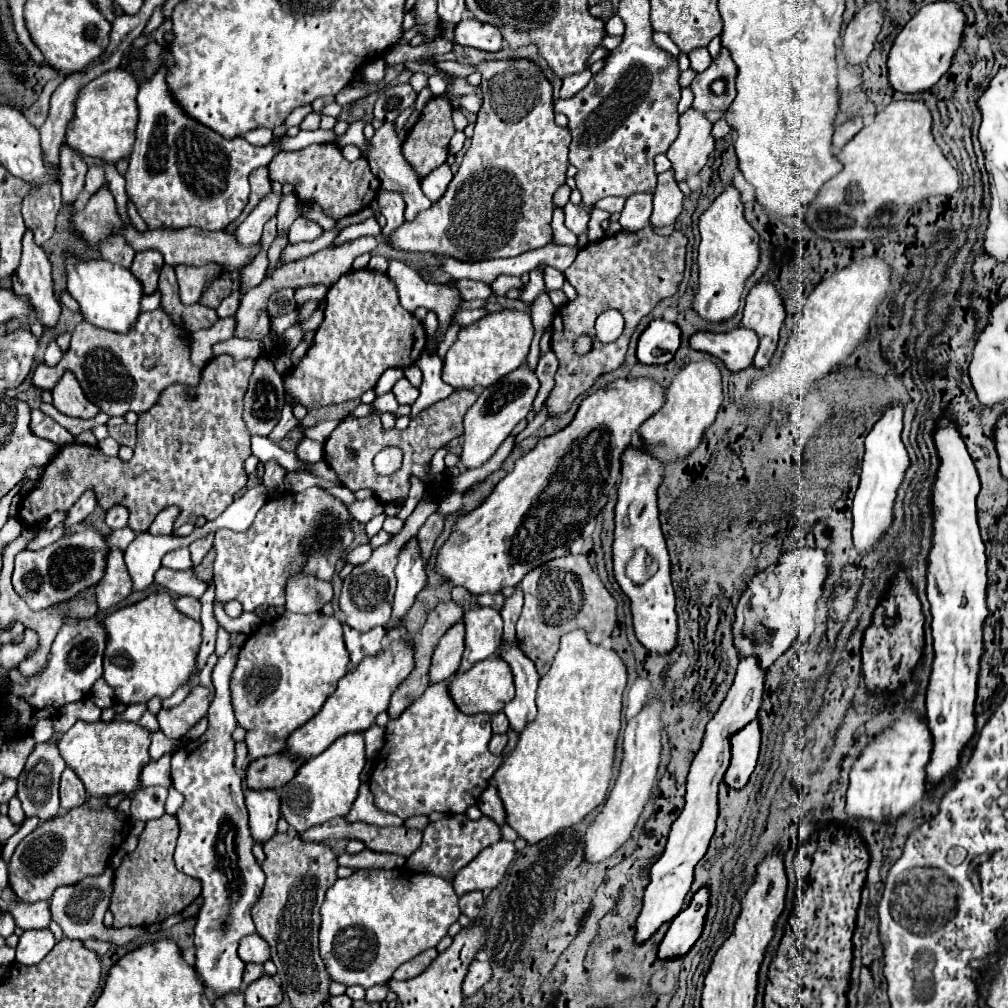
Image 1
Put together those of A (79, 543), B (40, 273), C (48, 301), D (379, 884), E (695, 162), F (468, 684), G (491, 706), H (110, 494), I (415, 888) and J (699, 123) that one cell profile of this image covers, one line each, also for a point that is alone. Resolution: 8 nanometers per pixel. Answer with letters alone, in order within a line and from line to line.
A
B C
D I
E J
F G
H

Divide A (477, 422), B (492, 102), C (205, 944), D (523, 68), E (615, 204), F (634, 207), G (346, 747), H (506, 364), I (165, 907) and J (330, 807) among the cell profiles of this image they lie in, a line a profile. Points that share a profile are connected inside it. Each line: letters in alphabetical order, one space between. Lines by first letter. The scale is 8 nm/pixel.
A
B D
C
E
F
G J
H
I

